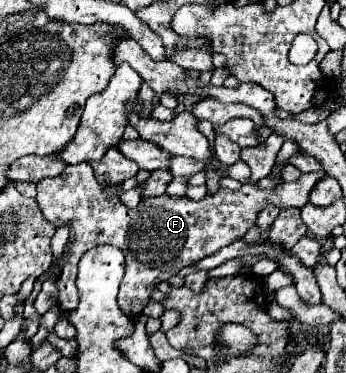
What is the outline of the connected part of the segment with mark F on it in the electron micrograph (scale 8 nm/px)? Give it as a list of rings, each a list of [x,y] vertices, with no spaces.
[[[77,163],[77,165],[67,165],[65,171],[57,177],[51,179],[43,179],[37,183],[37,203],[39,209],[43,211],[45,219],[51,221],[53,225],[63,225],[63,223],[71,223],[71,237],[75,239],[71,245],[71,255],[69,261],[65,263],[65,269],[59,273],[57,277],[57,287],[59,287],[59,307],[63,311],[75,309],[79,303],[79,293],[75,287],[75,279],[77,279],[77,263],[81,259],[81,255],[85,253],[85,249],[91,249],[95,245],[115,245],[119,249],[123,249],[125,253],[125,277],[119,289],[119,307],[129,315],[129,317],[137,317],[143,307],[149,303],[149,295],[151,289],[161,283],[171,279],[181,267],[193,265],[199,259],[223,249],[225,245],[233,243],[237,237],[243,237],[245,231],[249,227],[255,225],[257,213],[267,205],[267,203],[275,203],[277,207],[303,207],[309,201],[309,191],[313,189],[313,185],[323,177],[325,173],[303,173],[301,179],[293,181],[293,183],[283,183],[275,189],[257,189],[255,185],[243,185],[237,191],[229,191],[229,189],[221,189],[221,193],[213,193],[207,195],[201,201],[191,201],[187,197],[169,197],[169,195],[161,195],[161,197],[149,197],[143,199],[139,205],[143,205],[141,209],[127,209],[121,201],[119,201],[119,187],[105,187],[101,183],[97,183],[93,169],[89,163]]]

